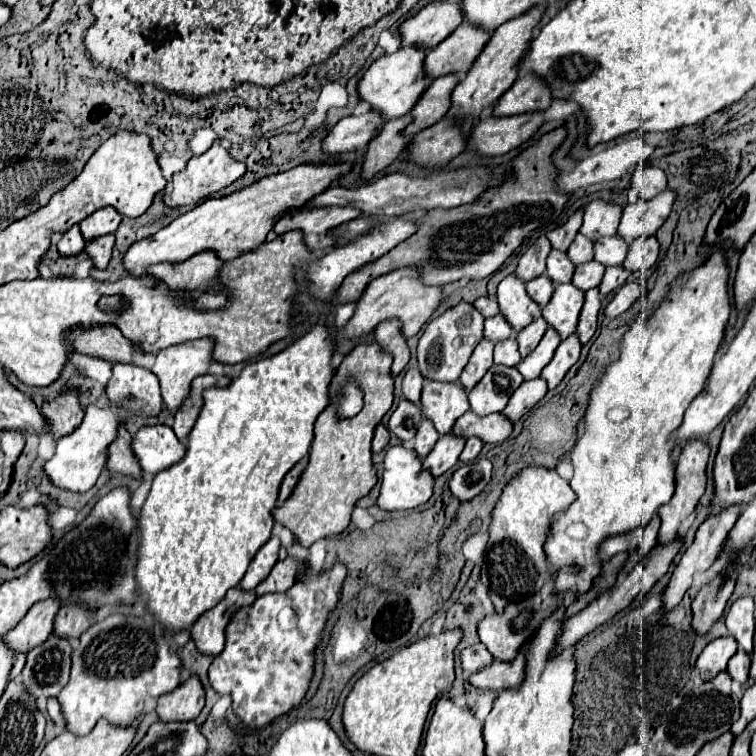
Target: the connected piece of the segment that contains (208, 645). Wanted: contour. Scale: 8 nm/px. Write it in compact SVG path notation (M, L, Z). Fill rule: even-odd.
M233 587L233 591L229 591L225 599L221 599L221 603L217 603L217 607L201 615L201 619L197 619L197 623L191 627L191 637L197 649L205 655L219 655L225 645L225 625L229 623L231 613L237 607L251 605L253 601L253 593Z

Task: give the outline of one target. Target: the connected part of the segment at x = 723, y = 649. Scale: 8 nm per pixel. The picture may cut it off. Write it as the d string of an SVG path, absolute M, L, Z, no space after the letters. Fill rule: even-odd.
M733 637L713 639L697 659L697 667L701 671L701 677L705 681L715 679L717 673L727 669L727 663L735 655L735 651L737 651L737 641Z

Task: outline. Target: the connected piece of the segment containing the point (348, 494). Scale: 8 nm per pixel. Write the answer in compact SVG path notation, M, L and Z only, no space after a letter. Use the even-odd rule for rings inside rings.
M359 343L339 365L333 381L331 381L329 393L331 393L331 403L315 421L315 439L311 443L309 465L301 475L301 483L297 483L297 487L293 489L293 495L281 507L273 509L275 521L281 521L287 529L291 529L291 533L303 547L309 547L317 539L323 539L323 537L329 537L329 535L335 535L335 533L341 533L343 529L347 529L347 525L351 521L351 511L353 511L357 499L367 495L371 491L371 487L377 483L377 471L375 471L375 463L371 457L371 439L373 439L373 431L375 431L377 423L383 419L383 415L393 405L391 355L383 353L377 343ZM345 379L353 379L359 385L359 389L363 391L363 409L355 417L347 417L347 419L337 415L337 403L335 403L335 399L341 393L341 385L345 385Z

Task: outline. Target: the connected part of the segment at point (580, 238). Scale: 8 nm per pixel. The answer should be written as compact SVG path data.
M579 233L575 237L575 241L571 243L571 247L567 249L567 255L575 265L581 265L581 263L593 259L593 243L589 243L589 239L585 239L585 235Z

